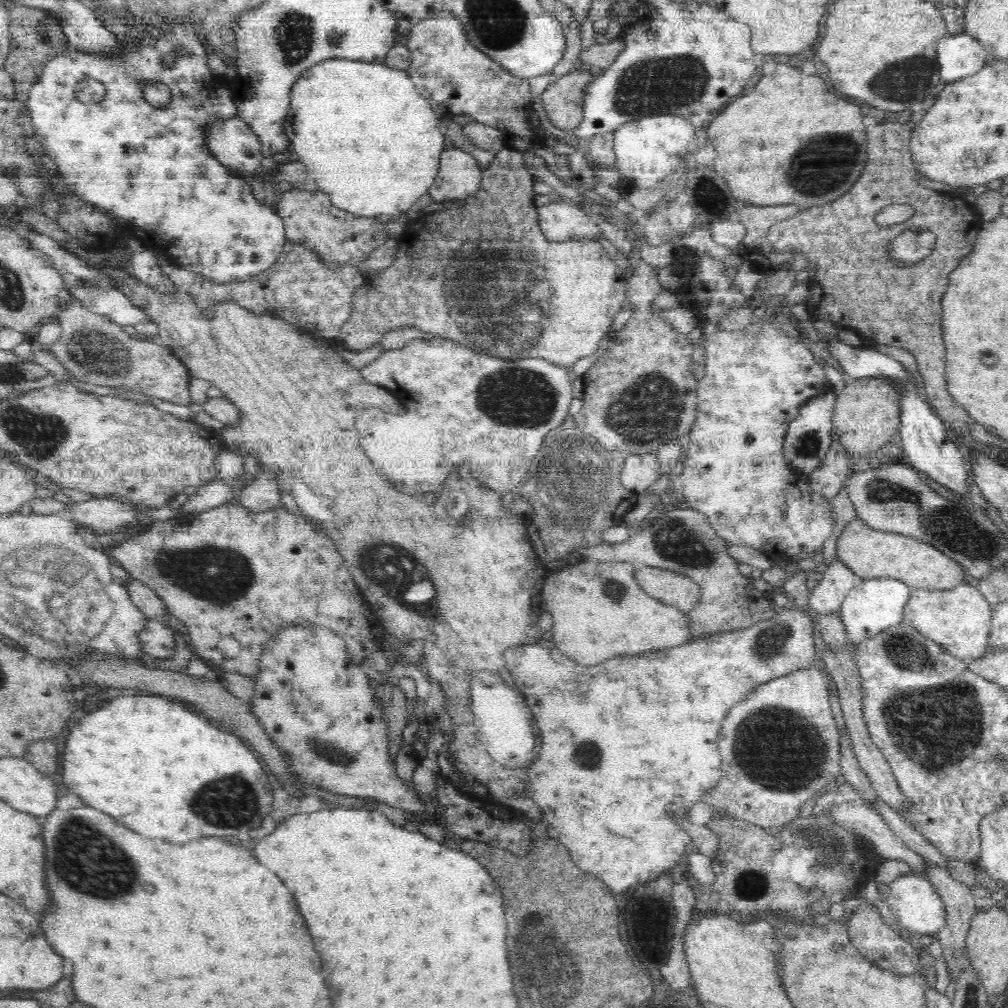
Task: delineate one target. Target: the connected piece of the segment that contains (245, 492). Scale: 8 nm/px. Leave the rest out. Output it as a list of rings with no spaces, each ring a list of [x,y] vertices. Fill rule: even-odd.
[[[260,467],[252,484],[241,484],[238,491],[242,507],[248,512],[268,512],[280,508],[280,489],[274,471],[264,471]]]

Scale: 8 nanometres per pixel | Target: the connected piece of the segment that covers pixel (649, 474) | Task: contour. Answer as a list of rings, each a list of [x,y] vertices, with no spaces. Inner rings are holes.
[[[654,453],[625,454],[624,457],[625,461],[617,469],[617,474],[626,490],[642,494],[650,485],[661,478],[659,461]]]

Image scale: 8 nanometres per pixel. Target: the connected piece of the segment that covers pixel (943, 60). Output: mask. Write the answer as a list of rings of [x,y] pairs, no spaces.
[[[967,33],[947,35],[937,44],[939,75],[945,83],[963,79],[986,65],[987,49]]]

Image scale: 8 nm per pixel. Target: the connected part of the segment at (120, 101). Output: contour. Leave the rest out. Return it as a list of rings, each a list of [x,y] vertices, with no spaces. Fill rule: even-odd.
[[[128,15],[124,16],[124,18],[132,26],[132,36],[139,40],[137,46],[130,50],[121,46],[123,50],[118,56],[88,55],[88,53],[82,53],[76,51],[76,49],[68,48],[64,53],[48,59],[48,62],[44,64],[44,68],[41,69],[41,73],[36,76],[36,84],[32,84],[32,88],[29,89],[28,101],[26,103],[28,109],[30,109],[35,138],[43,146],[45,154],[50,156],[54,164],[56,164],[57,170],[55,173],[61,180],[60,187],[67,188],[67,190],[70,190],[70,192],[83,201],[90,202],[90,204],[96,207],[104,208],[108,214],[128,226],[128,233],[144,247],[149,246],[154,252],[156,250],[162,250],[164,254],[172,256],[172,260],[176,260],[172,264],[189,269],[190,271],[202,272],[212,282],[224,284],[226,282],[232,282],[232,280],[246,280],[248,276],[260,274],[260,272],[270,268],[276,262],[279,254],[283,252],[286,240],[283,220],[276,214],[274,208],[265,208],[252,195],[250,184],[244,181],[244,176],[238,176],[232,173],[230,168],[226,168],[223,164],[220,164],[220,161],[211,155],[211,152],[209,152],[205,144],[205,128],[208,123],[226,120],[236,117],[238,114],[238,107],[236,107],[235,98],[230,89],[230,81],[226,76],[216,75],[208,69],[206,62],[208,54],[206,54],[204,45],[200,43],[201,36],[189,22],[177,24],[175,20],[170,20],[170,25],[175,26],[174,29],[156,29],[144,24],[145,26],[142,30],[137,30],[135,28],[137,21],[134,21]],[[178,49],[184,49],[186,51],[185,56],[180,55],[180,53],[176,53],[173,56],[173,63],[171,65],[174,68],[169,68],[169,64],[164,65],[162,63],[164,62],[164,56],[166,54],[173,54]],[[176,66],[180,66],[180,72],[182,72],[182,82],[180,84],[172,83],[176,82],[176,74],[178,74]],[[86,78],[94,78],[94,80],[98,80],[98,82],[104,84],[106,92],[102,102],[86,105],[80,102],[80,100],[76,100],[74,87],[78,82],[82,82]],[[149,82],[164,83],[170,89],[171,100],[167,108],[154,107],[154,105],[150,105],[144,101],[143,84]]]

